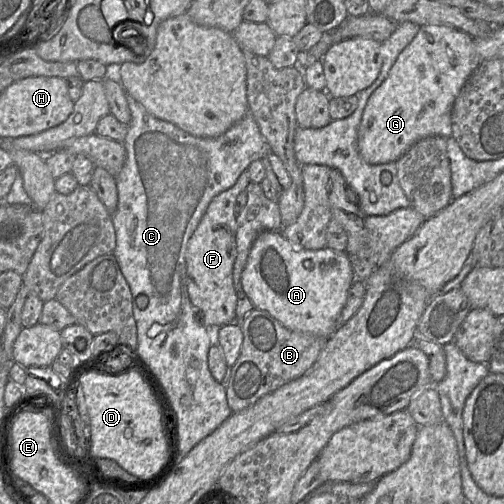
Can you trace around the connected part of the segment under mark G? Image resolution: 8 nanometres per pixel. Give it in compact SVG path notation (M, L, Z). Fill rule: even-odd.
M424 25L401 51L387 78L371 94L358 128L358 151L368 164L396 162L413 144L429 136L449 138L452 135L451 112L462 87L481 63L475 39L446 25Z

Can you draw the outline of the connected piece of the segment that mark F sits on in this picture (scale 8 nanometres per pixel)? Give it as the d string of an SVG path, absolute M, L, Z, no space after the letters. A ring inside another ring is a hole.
M247 169L236 183L215 196L209 203L199 225L188 241L185 255L188 278L188 294L191 303L200 310L201 321L211 329L237 323L237 296L233 285L233 266L236 258L236 213L237 196L250 183Z

